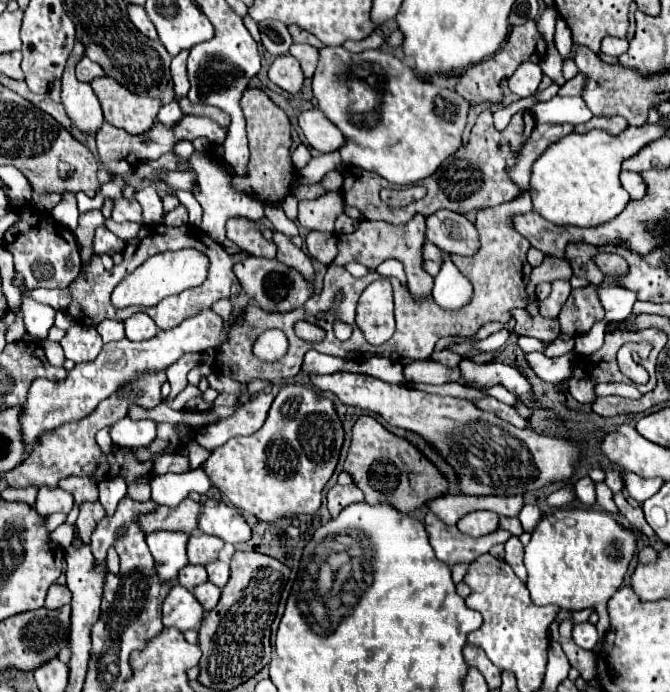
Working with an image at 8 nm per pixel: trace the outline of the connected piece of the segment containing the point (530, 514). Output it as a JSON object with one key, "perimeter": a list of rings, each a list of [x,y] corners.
{"perimeter":[[[526,504],[524,508],[522,508],[522,512],[520,512],[520,522],[522,522],[522,528],[524,528],[524,532],[532,532],[534,528],[536,528],[536,524],[540,522],[540,518],[542,518],[542,512],[540,512],[540,508],[536,506],[536,504]]]}

